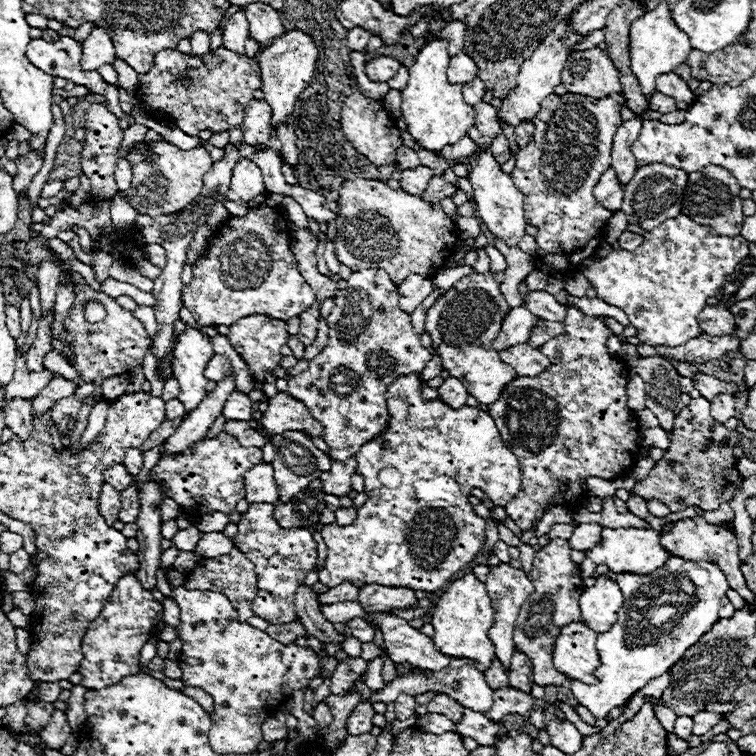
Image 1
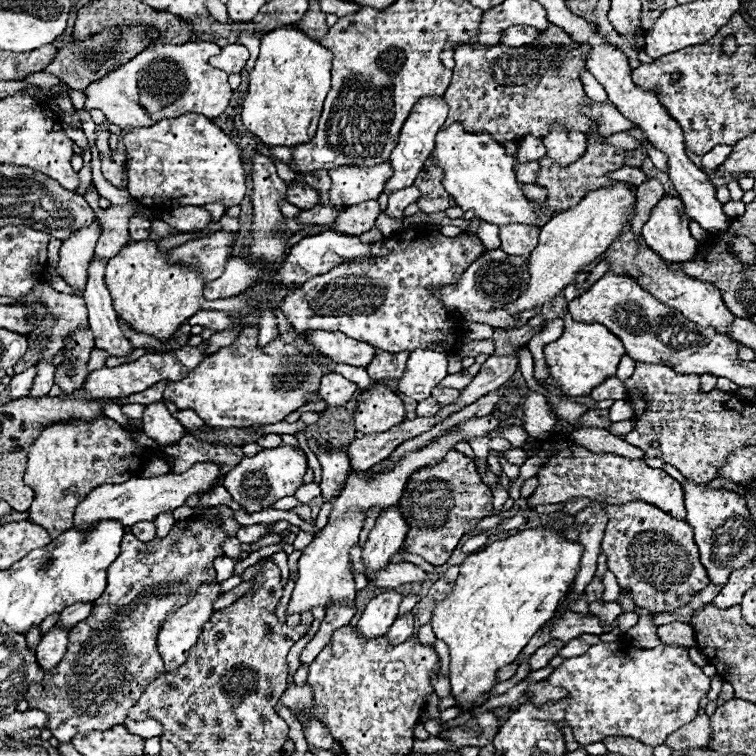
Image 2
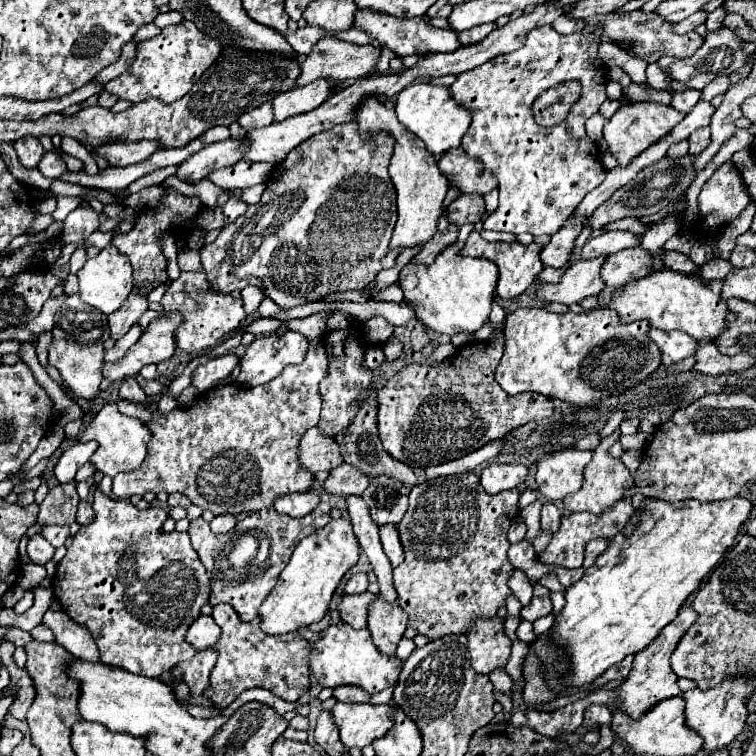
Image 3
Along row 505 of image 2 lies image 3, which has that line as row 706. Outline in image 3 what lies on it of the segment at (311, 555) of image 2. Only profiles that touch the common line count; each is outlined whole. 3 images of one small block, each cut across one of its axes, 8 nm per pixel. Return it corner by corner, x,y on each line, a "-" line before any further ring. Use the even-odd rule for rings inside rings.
336,702
336,706
332,708
332,716
334,716
334,722
338,724
340,728
340,740
344,742
344,746
348,750
352,748
364,748
368,744
372,744
376,738
384,736
392,726
394,726
394,718
392,714
396,712
398,708
394,704
362,704
362,702

